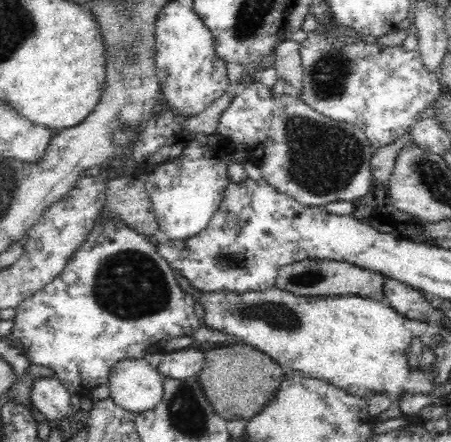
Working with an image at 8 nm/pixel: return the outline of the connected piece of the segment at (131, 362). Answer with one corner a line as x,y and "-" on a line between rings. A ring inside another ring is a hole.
144,357
123,358
110,367
110,397
133,413
154,408
163,393
163,376

